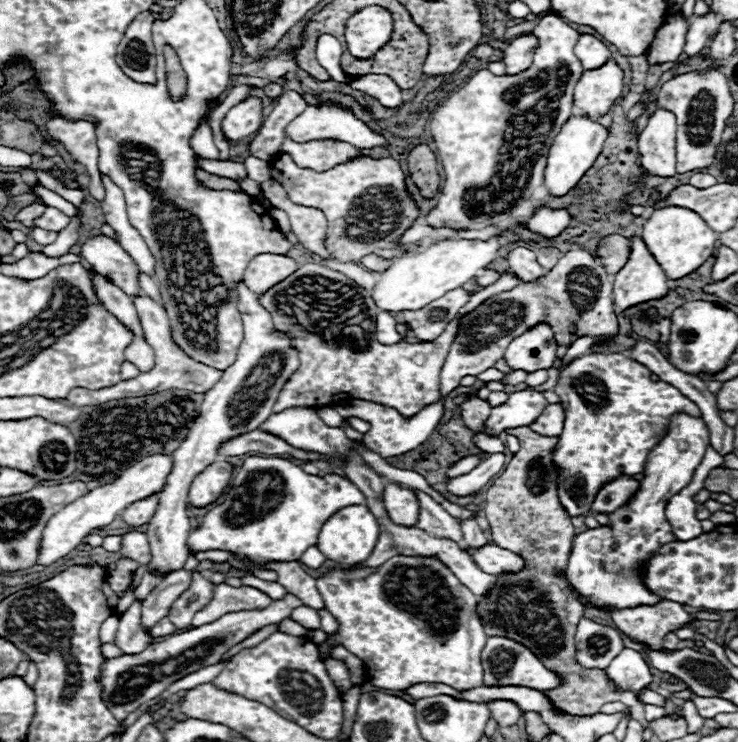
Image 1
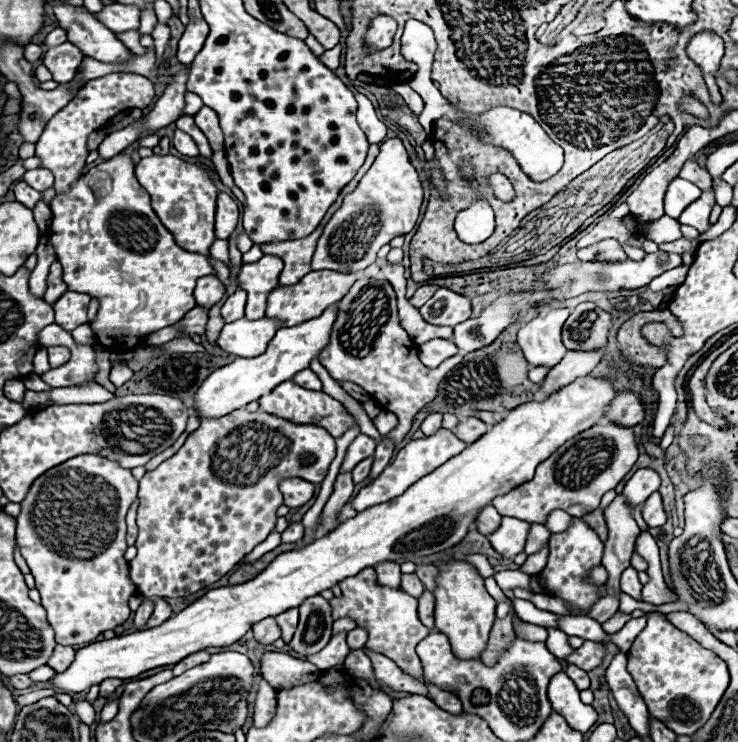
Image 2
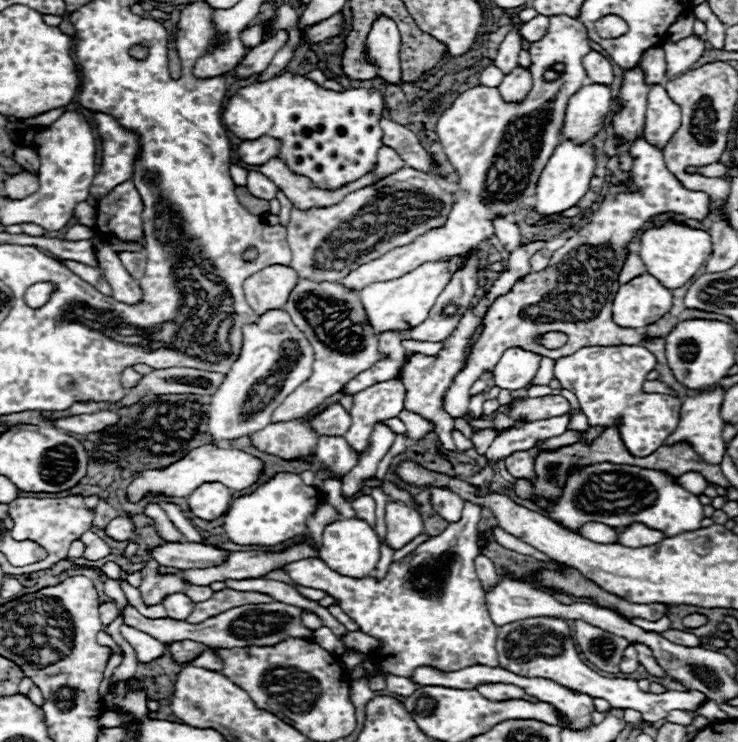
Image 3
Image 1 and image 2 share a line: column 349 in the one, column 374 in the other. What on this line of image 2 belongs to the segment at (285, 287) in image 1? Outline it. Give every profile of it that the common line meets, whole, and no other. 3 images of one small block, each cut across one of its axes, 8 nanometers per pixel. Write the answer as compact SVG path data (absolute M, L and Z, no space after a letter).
M360 278L338 302L338 314L332 326L330 342L318 358L334 380L362 386L384 410L398 414L398 426L388 436L394 438L394 442L402 442L416 412L436 398L438 384L454 366L462 362L464 354L458 353L438 368L424 366L418 358L416 344L400 326L394 288L386 280Z

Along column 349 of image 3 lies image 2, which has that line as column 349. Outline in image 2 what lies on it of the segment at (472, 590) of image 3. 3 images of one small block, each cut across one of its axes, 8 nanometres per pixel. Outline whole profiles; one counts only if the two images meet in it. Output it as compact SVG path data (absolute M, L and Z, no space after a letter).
M366 568L366 570L360 570L356 576L350 576L350 578L344 578L340 584L340 590L342 590L342 598L334 598L334 602L330 602L332 606L332 614L334 614L334 620L338 618L344 618L344 616L352 616L356 618L356 624L358 626L364 626L368 630L368 642L366 642L366 648L374 650L374 652L380 652L380 654L386 654L390 660L394 660L406 674L422 680L428 690L430 690L430 696L434 698L434 702L450 712L450 714L462 714L462 706L458 702L458 696L446 692L446 690L440 690L440 688L434 688L430 686L424 678L422 678L422 664L420 664L420 658L416 656L416 644L426 638L430 634L430 628L426 628L420 618L418 618L418 612L416 612L416 600L410 598L410 594L406 594L404 590L390 590L386 586L380 586L376 582L376 572L374 568Z

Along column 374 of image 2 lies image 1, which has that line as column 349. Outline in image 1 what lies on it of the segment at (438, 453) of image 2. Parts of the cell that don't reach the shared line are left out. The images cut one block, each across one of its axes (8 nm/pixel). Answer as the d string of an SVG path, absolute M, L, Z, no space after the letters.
M248 456L234 476L228 492L220 498L218 504L212 504L212 508L204 514L202 524L188 536L188 544L192 553L189 555L185 565L185 570L193 570L198 560L194 553L200 550L226 550L234 552L240 558L246 558L254 564L266 564L266 562L290 562L290 560L300 560L306 548L316 544L318 530L334 514L334 510L340 510L342 506L350 504L364 504L366 498L358 490L356 484L352 484L346 476L338 474L326 474L326 476L312 476L306 474L300 466L292 464L286 458L280 456Z

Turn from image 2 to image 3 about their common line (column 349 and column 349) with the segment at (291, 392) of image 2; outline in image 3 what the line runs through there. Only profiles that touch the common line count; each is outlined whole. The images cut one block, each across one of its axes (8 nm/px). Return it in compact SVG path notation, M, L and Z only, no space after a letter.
M330 404L322 414L312 416L308 424L318 436L344 436L350 430L352 416L340 404Z

